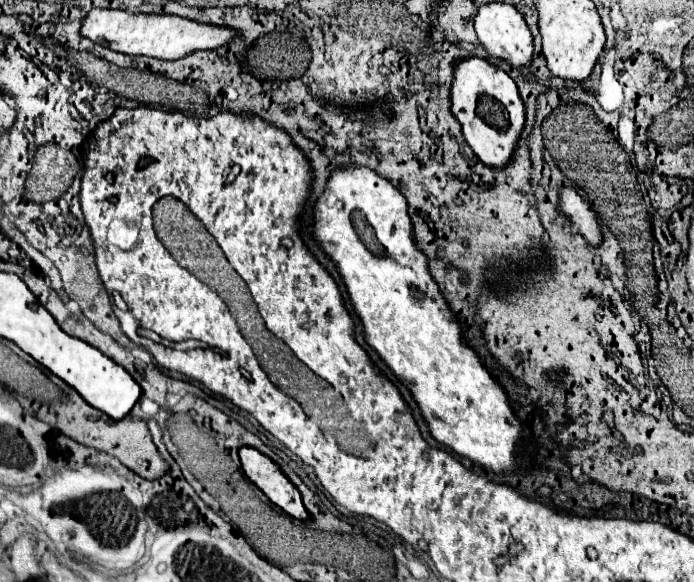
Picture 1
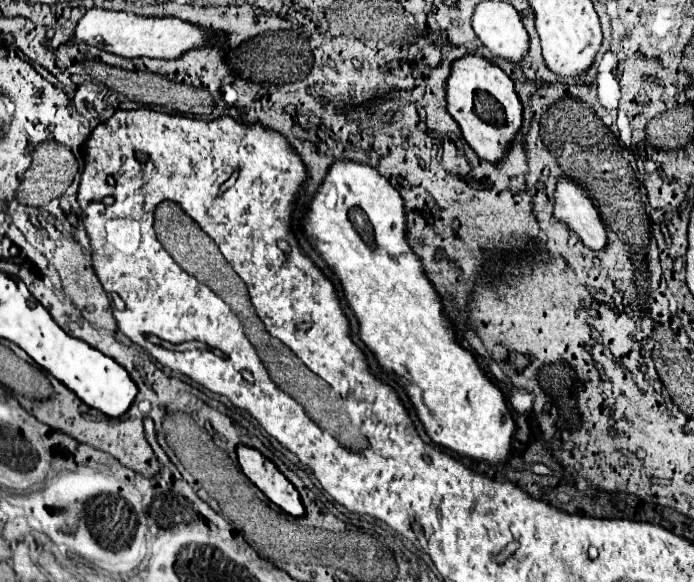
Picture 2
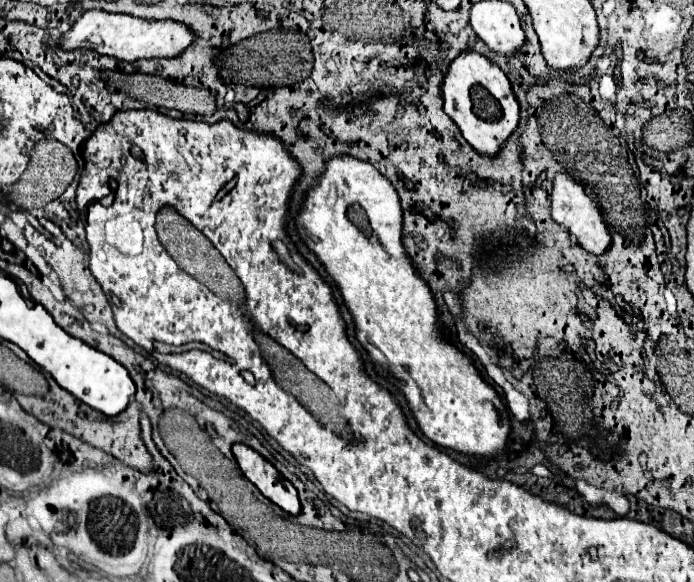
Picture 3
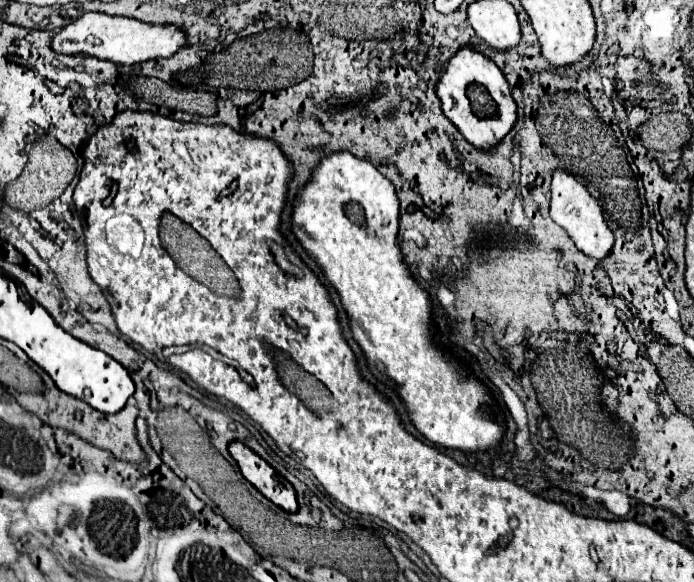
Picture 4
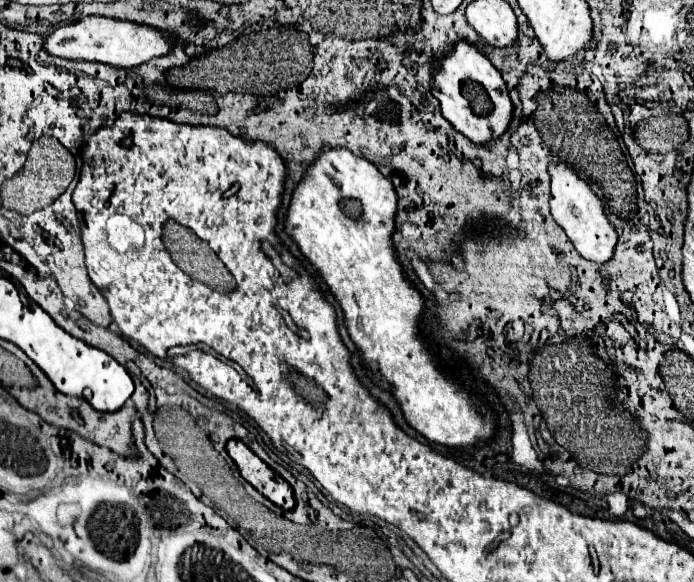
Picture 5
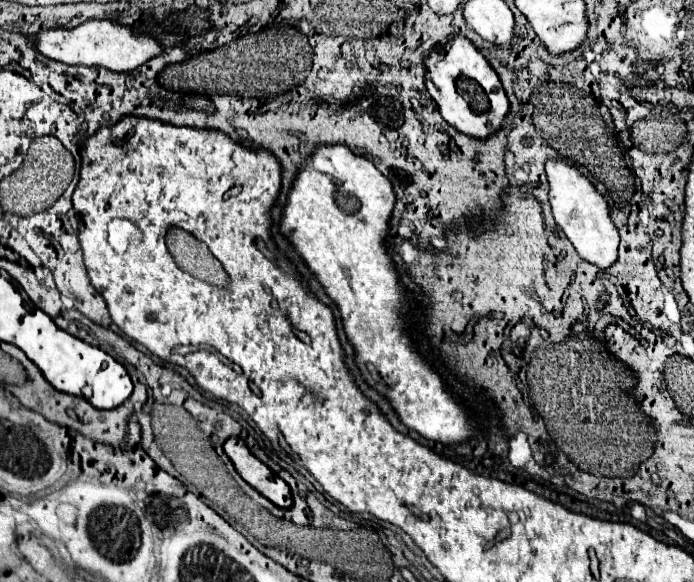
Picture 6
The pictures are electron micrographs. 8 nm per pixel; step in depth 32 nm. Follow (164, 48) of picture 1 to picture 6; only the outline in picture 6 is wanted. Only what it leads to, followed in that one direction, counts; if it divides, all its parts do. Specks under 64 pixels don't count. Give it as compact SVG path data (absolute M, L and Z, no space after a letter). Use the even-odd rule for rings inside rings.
M88 20L78 28L66 30L46 30L30 36L34 40L34 48L38 54L68 64L68 66L88 66L88 68L106 68L110 72L130 72L150 58L158 56L162 50L160 44L152 36L142 36L132 32L128 26L110 22L110 20Z

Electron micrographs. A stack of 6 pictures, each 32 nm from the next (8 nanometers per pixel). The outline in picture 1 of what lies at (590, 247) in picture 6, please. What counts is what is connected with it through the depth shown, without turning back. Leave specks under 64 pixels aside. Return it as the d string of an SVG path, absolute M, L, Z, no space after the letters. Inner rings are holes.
M562 186L562 192L558 194L558 212L570 220L572 226L584 236L584 240L590 246L602 244L602 230L596 218L596 212L592 210L590 202L584 200L574 186Z

